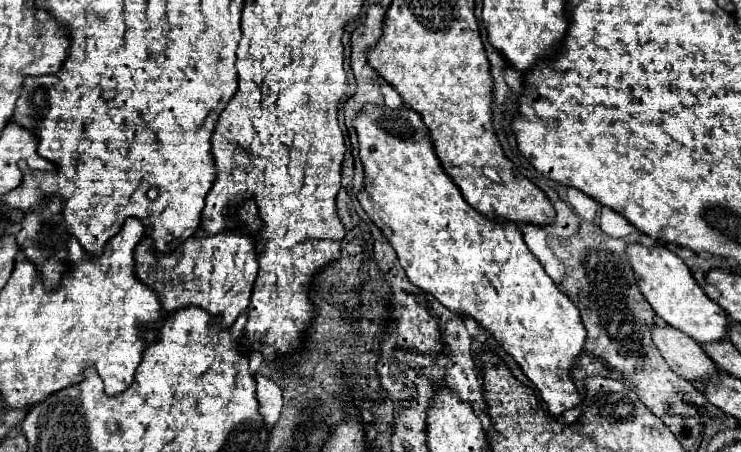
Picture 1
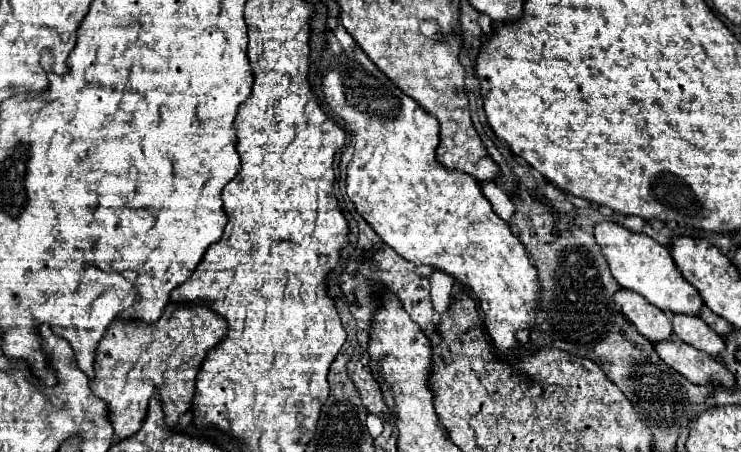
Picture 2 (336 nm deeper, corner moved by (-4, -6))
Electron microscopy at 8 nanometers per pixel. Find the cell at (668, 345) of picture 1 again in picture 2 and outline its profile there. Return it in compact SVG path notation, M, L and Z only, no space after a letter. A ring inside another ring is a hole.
M620 289L614 295L616 307L626 315L626 319L648 339L648 341L664 341L672 335L672 325L670 317L662 313L658 307L650 305L642 295L630 291L630 289Z

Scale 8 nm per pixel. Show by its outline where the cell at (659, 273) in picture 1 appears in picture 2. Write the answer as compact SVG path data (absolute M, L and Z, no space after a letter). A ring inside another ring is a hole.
M602 221L594 227L594 237L596 243L600 245L602 255L608 261L608 267L614 275L614 279L620 283L624 289L632 289L640 293L644 299L648 299L652 305L660 307L662 311L670 313L684 313L684 315L698 315L702 309L702 297L698 291L680 275L676 269L670 251L648 237L646 233L630 233L626 227L612 223L612 221Z

